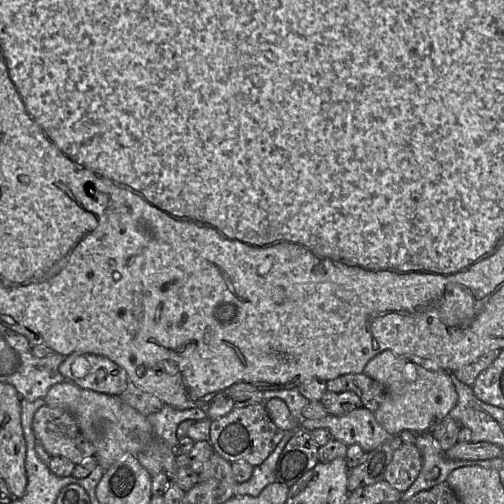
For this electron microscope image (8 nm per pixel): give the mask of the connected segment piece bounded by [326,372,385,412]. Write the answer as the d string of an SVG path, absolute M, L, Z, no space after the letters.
M345 374L326 383L330 392L341 393L350 391L355 393L361 400L362 406L374 412L379 407L385 395L385 388L381 383L365 375Z

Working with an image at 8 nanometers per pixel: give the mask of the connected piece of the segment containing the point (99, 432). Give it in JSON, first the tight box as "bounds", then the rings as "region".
{"bounds":[44,381,179,480],"region":[[[64,381],[53,385],[44,399],[48,406],[64,409],[74,417],[84,438],[94,445],[97,462],[105,470],[125,456],[137,456],[147,451],[160,457],[163,470],[170,480],[177,471],[179,466],[176,462],[176,450],[156,436],[147,417],[124,403],[119,396],[83,389]]]}

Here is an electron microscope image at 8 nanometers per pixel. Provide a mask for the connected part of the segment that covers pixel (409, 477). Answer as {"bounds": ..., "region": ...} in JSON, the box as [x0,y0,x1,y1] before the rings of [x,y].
{"bounds":[384,443,422,492],"region":[[[402,443],[387,466],[384,480],[393,488],[405,492],[418,477],[422,457],[414,443]]]}

